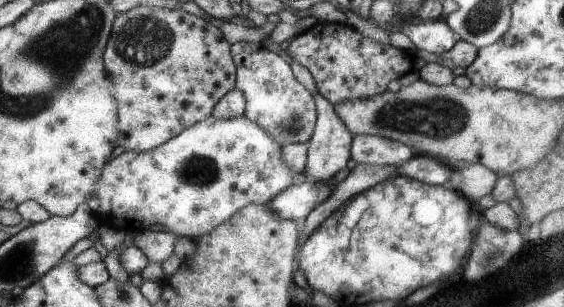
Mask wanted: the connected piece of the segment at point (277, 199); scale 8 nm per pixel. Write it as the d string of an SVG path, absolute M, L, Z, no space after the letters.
M303 181L297 185L289 185L289 189L283 189L265 205L283 219L305 220L315 207L331 197L333 188L333 184L328 182Z

